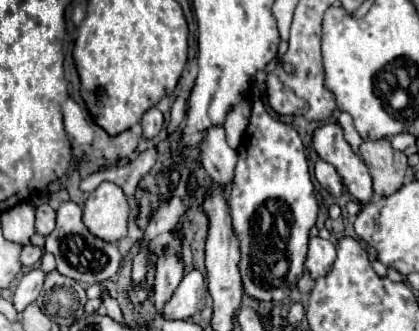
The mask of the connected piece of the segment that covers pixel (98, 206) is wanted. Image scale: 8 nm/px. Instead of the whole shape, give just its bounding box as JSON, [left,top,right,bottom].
[84,181,130,241]

